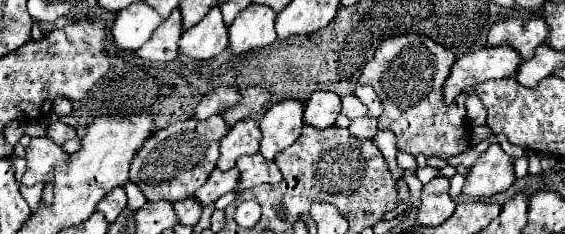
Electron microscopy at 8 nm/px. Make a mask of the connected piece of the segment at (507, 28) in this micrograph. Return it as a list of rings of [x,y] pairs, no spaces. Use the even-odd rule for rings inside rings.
[[[542,17],[536,19],[506,19],[492,25],[488,33],[488,45],[510,45],[520,51],[524,59],[532,59],[532,53],[548,37],[548,23]]]

